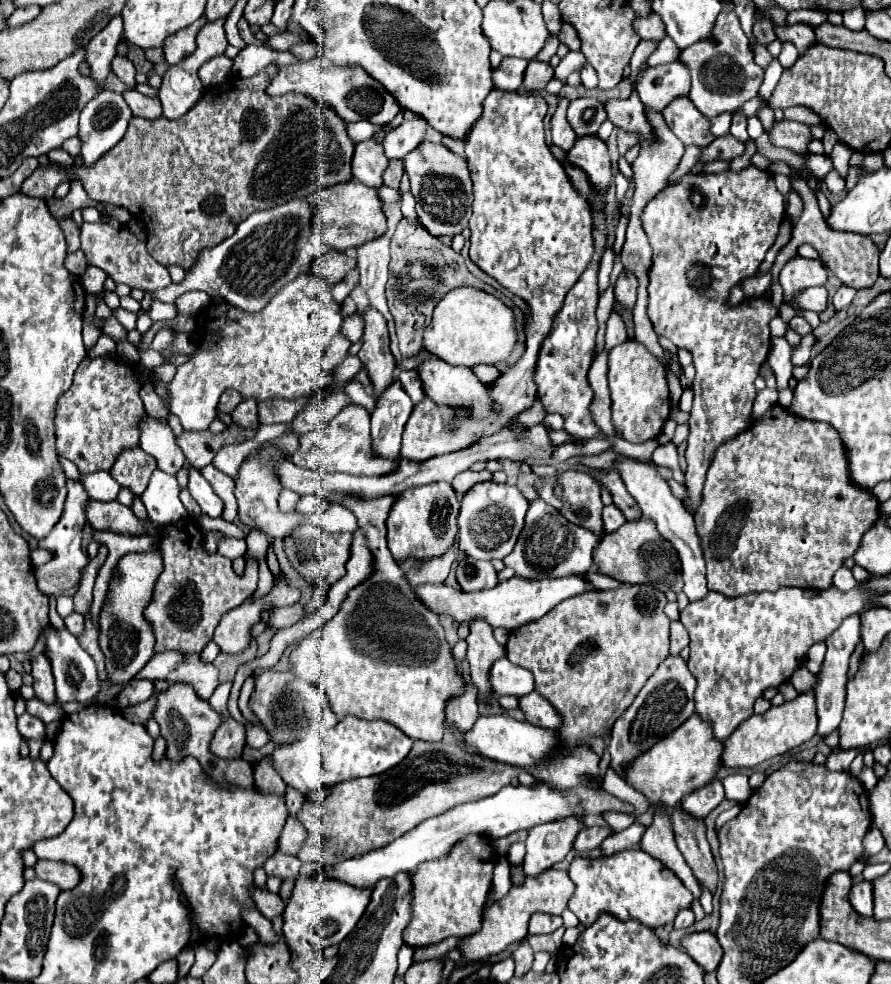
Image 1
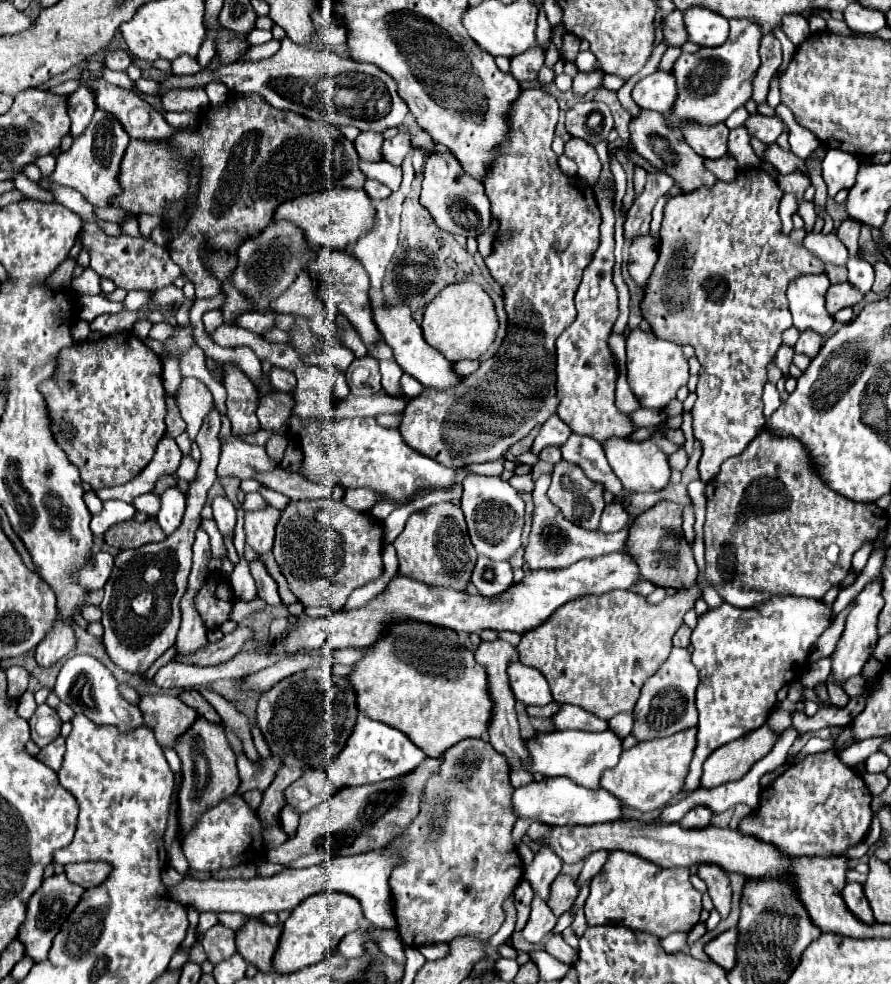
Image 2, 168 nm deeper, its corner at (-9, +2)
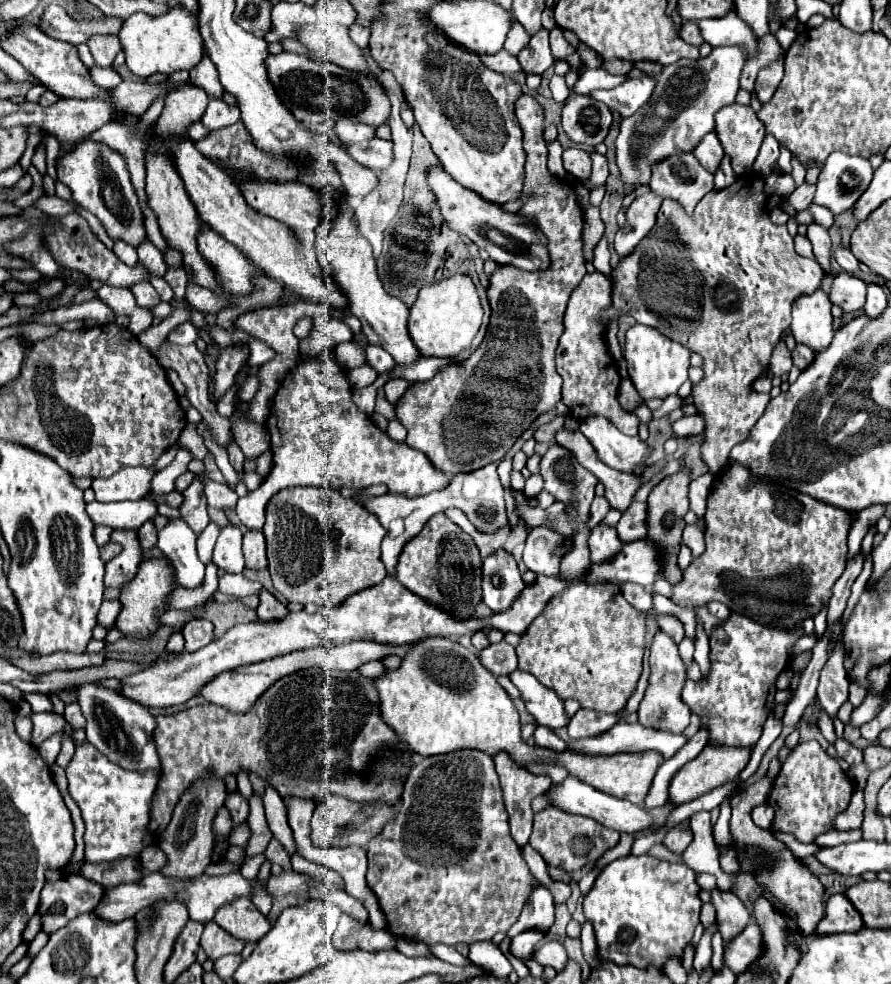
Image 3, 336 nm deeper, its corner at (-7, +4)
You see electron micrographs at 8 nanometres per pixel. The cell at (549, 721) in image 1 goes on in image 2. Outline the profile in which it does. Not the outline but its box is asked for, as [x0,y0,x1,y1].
[552,704,608,732]

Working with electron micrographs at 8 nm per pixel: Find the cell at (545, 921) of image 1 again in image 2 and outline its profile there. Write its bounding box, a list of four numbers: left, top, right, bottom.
[522,896,558,944]

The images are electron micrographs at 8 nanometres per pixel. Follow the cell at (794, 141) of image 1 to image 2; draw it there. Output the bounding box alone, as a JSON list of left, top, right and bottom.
[746,114,786,142]

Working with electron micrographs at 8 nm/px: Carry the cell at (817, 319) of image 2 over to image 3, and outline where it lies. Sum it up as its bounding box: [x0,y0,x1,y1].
[792,288,834,352]

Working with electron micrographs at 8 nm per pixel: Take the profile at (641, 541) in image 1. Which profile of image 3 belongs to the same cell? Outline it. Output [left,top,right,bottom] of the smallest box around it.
[648,468,690,584]

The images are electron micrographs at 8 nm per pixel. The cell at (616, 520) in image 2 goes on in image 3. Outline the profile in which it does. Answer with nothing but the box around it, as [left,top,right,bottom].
[588,524,622,564]

